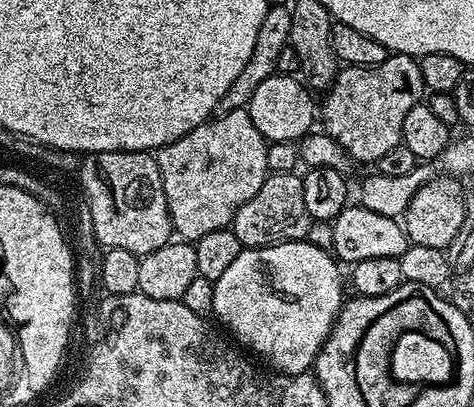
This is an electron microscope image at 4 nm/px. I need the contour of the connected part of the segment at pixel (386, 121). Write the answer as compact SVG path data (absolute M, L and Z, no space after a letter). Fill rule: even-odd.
M389 54L386 62L382 62L378 66L370 66L369 68L341 67L323 93L323 96L325 95L324 105L322 103L319 105L318 116L321 121L324 119L323 131L327 132L339 148L346 150L346 154L352 161L360 163L361 160L364 164L370 163L371 160L372 163L378 162L382 158L382 154L390 154L390 150L394 150L400 145L402 142L402 121L414 105L421 103L425 92L419 63L410 56Z

